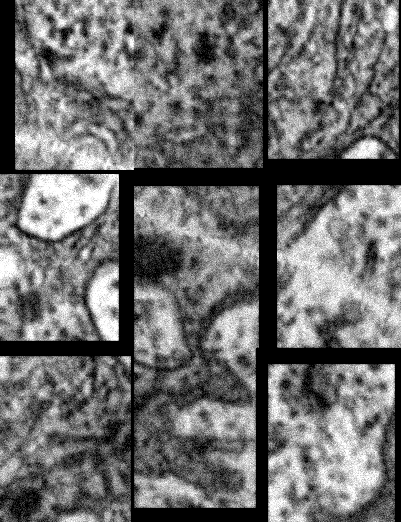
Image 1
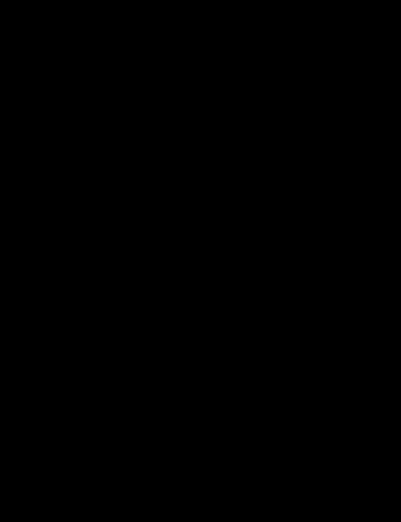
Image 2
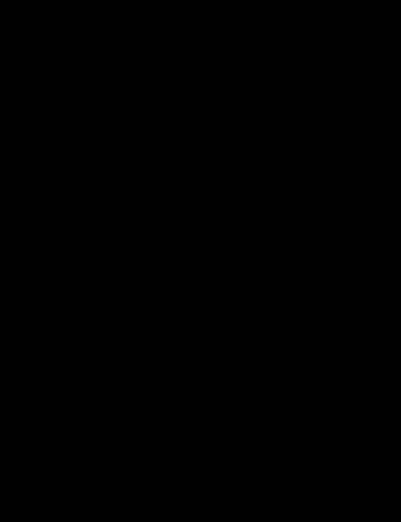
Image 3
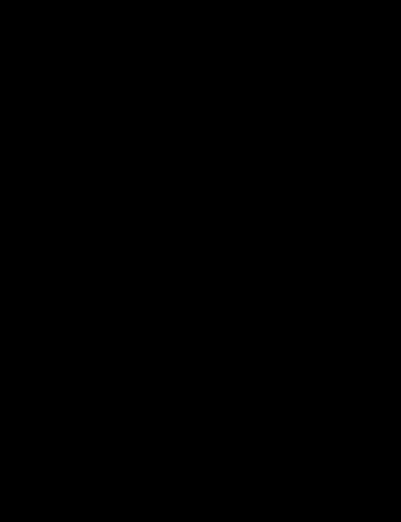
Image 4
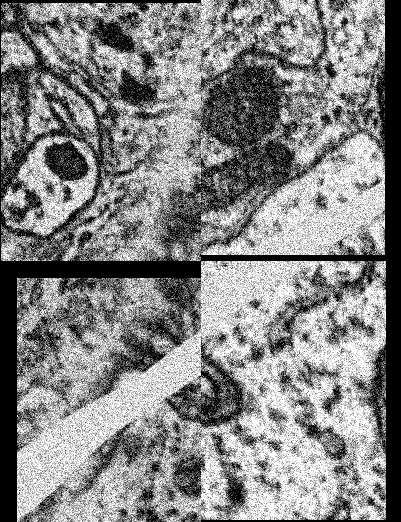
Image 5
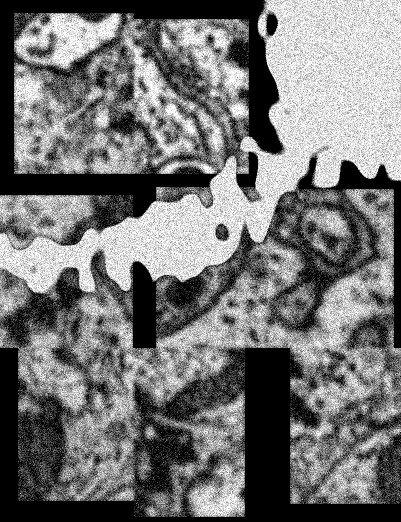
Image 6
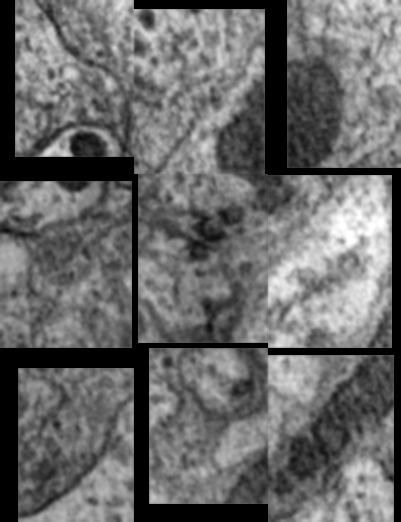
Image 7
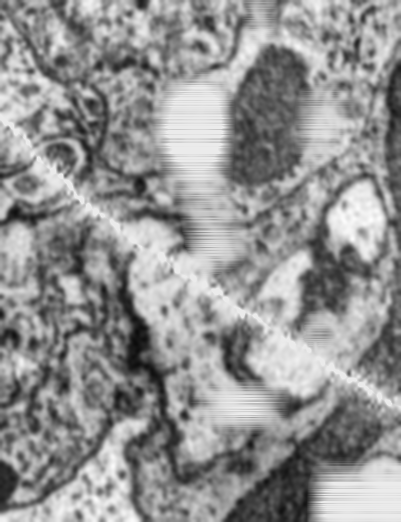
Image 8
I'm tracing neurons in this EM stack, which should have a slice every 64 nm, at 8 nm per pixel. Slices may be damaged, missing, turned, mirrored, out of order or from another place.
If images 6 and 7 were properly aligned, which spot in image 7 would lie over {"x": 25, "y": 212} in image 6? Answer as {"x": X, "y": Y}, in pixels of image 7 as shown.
{"x": 286, "y": 371}

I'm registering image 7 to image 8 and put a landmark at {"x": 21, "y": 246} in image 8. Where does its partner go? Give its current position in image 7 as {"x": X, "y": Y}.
{"x": 11, "y": 262}

